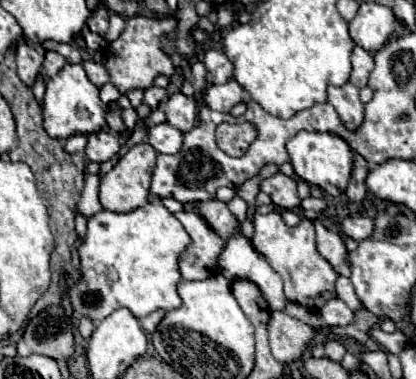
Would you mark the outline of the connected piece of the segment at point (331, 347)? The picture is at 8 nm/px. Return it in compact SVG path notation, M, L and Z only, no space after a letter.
M328 340L328 342L326 342L326 358L328 358L328 360L340 362L344 354L346 354L346 348L344 348L342 342L338 342L338 340Z

